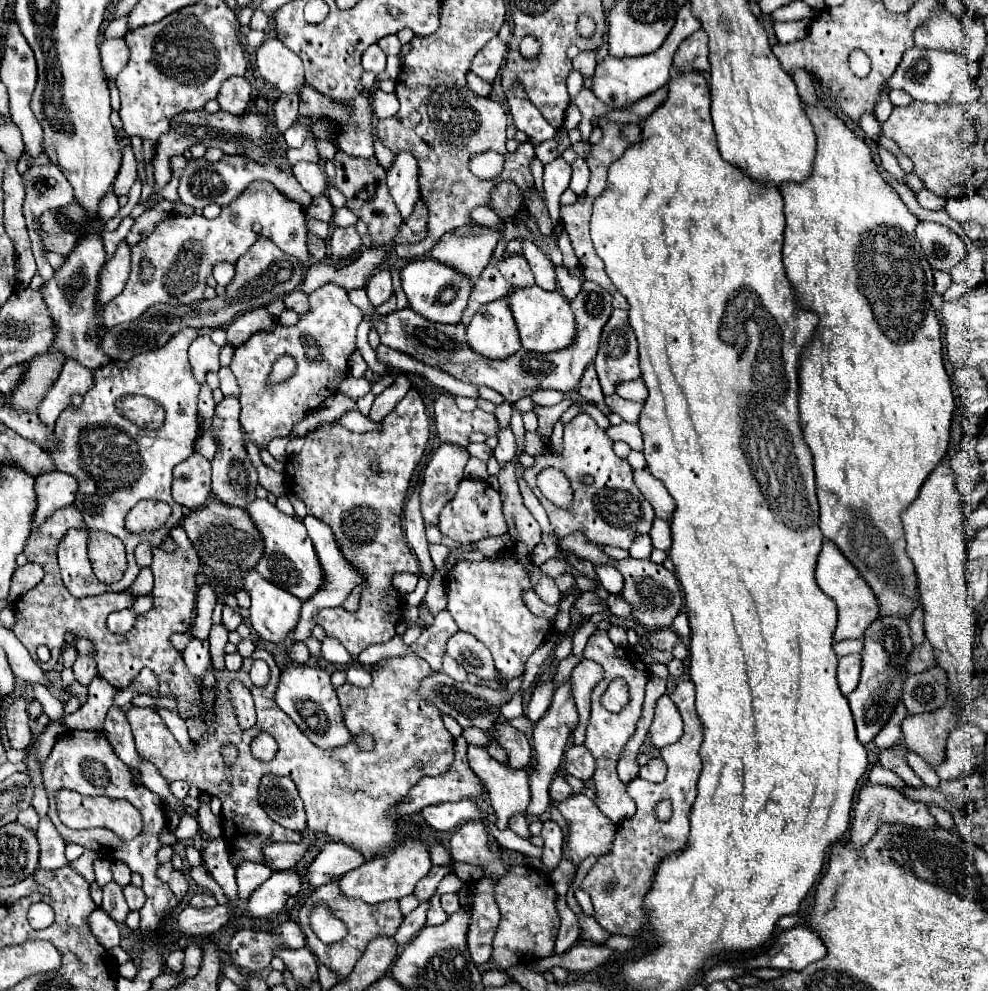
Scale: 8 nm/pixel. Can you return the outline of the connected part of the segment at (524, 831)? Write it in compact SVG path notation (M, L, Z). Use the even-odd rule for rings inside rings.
M513 815L511 819L509 819L509 829L511 831L515 831L519 837L525 837L525 839L529 839L531 837L531 833L529 833L529 829L527 829L527 819L525 819L525 815Z

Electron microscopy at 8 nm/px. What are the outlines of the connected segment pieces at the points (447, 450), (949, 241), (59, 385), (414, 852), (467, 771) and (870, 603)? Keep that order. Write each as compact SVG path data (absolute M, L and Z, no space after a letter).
M443 443L429 461L421 481L421 515L425 525L437 527L441 509L453 499L459 481L463 479L463 467L469 459L467 449L459 445Z
M923 221L917 225L915 235L933 269L949 271L965 257L965 243L955 231L945 225Z
M67 359L53 389L41 401L37 413L47 427L55 427L55 421L65 405L71 403L73 395L85 395L93 387L93 371L79 365L75 359Z
M405 839L393 847L389 855L379 855L375 859L369 859L369 863L357 867L355 871L349 871L339 879L339 889L343 897L359 897L365 903L383 903L389 899L401 899L405 895L413 893L413 887L419 879L423 879L429 869L433 867L429 859L429 849L419 839Z
M463 736L455 739L454 761L453 765L449 767L449 771L443 773L443 775L439 775L439 777L425 777L425 779L421 779L421 781L409 791L409 795L407 795L401 803L397 803L395 809L391 809L391 811L387 813L387 817L389 817L389 819L401 819L401 817L407 817L407 815L411 815L411 813L421 811L421 809L427 807L427 805L435 805L435 803L441 803L441 801L475 799L475 797L483 795L483 793L485 793L485 785L481 783L481 779L477 779L477 777L473 775L473 771L466 758L467 747L468 743Z
M827 539L823 541L823 549L819 553L817 567L815 567L815 581L817 581L819 589L825 595L831 595L831 599L837 605L839 621L837 621L835 641L861 639L865 629L879 617L879 603L877 603L875 593L871 591L871 587L861 577L861 573L849 563L849 559L845 559L845 555L837 549L837 545L833 541L827 541Z

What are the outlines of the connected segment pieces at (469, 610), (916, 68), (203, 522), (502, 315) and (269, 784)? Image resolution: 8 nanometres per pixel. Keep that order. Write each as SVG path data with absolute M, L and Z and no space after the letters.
M513 551L501 555L499 559L485 557L481 563L461 561L447 575L447 609L461 631L475 635L481 643L489 647L499 683L519 677L529 655L553 629L549 621L533 617L533 613L525 607L521 599L523 589L531 589L531 579L513 555Z
M909 49L905 51L897 71L891 75L891 79L887 81L885 93L881 95L879 105L875 107L875 115L877 121L884 123L893 110L893 105L889 99L889 91L891 89L903 89L909 95L913 95L915 101L923 101L923 103L935 103L935 105L945 105L947 101L951 101L953 89L957 87L957 77L959 71L965 67L967 59L959 53L947 53L947 51L933 51L933 49Z
M211 501L209 505L191 511L183 519L183 529L197 549L199 559L217 571L249 571L263 555L263 539L257 527L253 527L249 513L245 509L223 505L221 501Z
M507 297L479 307L467 327L467 341L473 351L489 359L507 359L521 349Z
M265 775L259 785L259 801L265 813L279 825L303 833L307 817L295 783L289 777Z

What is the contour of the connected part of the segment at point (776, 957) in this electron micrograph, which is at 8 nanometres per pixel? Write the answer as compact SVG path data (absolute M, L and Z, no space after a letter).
M793 927L793 929L785 930L777 941L763 953L757 957L759 967L773 967L773 969L781 969L781 971L801 971L805 969L809 963L825 957L827 949L823 947L823 941L819 939L819 935L805 927Z

